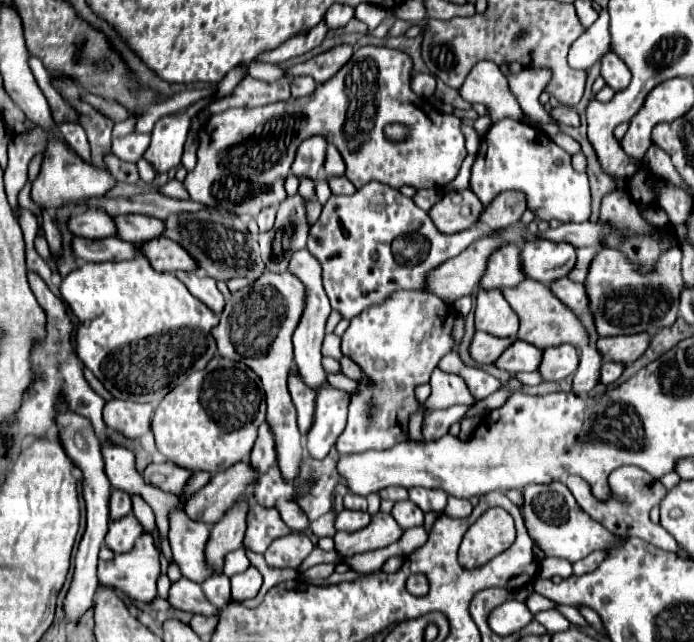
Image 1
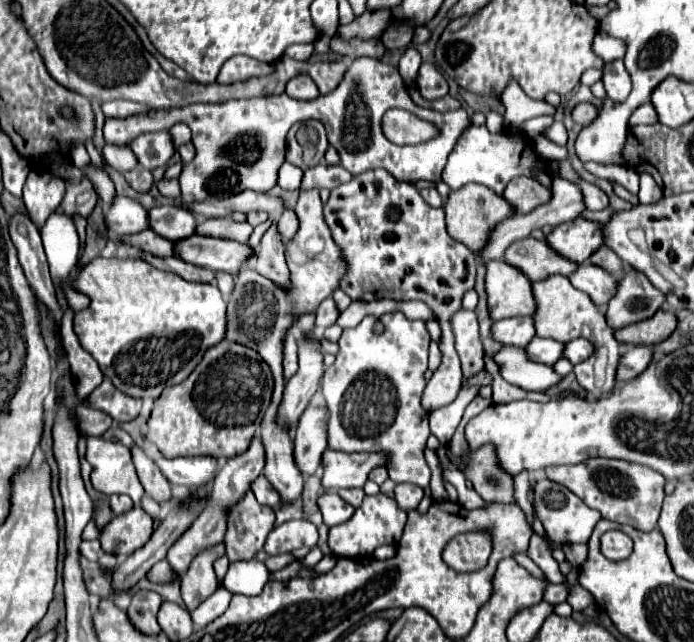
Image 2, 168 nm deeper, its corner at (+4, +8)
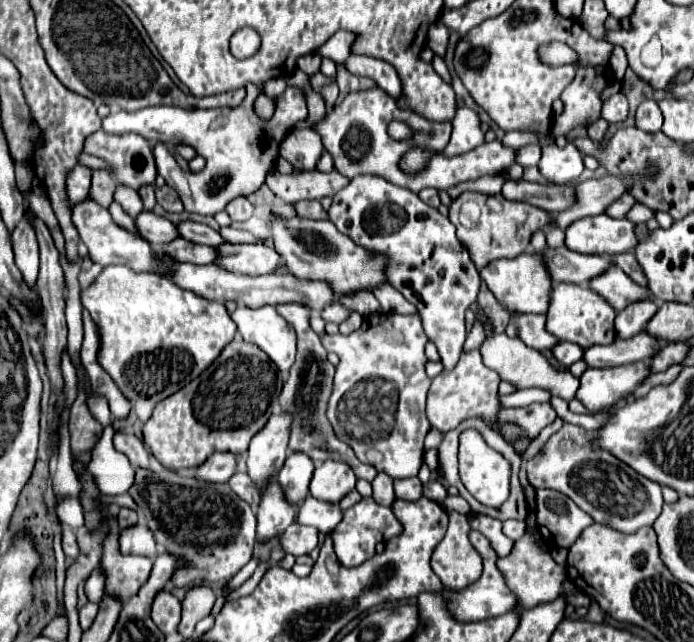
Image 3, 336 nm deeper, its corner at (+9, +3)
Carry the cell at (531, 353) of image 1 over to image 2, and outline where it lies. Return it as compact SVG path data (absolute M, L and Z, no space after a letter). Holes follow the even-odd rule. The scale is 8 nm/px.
M533 337L531 345L525 345L525 353L531 357L531 361L539 361L545 365L553 365L563 351L563 343L555 339L543 339L543 337Z

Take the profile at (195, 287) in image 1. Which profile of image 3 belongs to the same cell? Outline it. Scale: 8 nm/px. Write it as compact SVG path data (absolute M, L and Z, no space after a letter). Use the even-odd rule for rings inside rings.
M90 200L90 202L82 202L82 204L74 206L72 222L74 222L74 226L80 234L80 240L88 248L88 256L90 256L92 262L96 262L104 268L112 266L112 264L126 264L134 272L164 272L162 264L154 258L154 252L152 252L150 244L144 242L142 238L136 238L132 232L120 228L118 224L114 224L108 209L98 206L96 202Z

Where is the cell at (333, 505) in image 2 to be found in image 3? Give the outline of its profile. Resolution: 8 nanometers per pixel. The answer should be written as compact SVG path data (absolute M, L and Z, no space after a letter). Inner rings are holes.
M308 496L302 502L298 518L296 518L298 524L302 524L302 526L316 526L324 534L332 532L338 526L340 520L342 520L342 512L340 512L338 504L322 502L322 500L316 500L312 496Z

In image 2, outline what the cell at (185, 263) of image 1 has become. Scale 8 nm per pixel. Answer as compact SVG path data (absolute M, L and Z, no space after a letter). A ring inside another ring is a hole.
M203 235L185 237L185 241L179 241L179 259L211 271L235 273L249 255L251 249L235 241L223 241Z

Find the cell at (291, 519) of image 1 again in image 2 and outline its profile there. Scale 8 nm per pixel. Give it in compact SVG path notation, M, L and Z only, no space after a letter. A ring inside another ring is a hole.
M263 475L257 477L257 481L251 485L251 491L255 493L255 497L257 497L257 501L259 501L261 505L269 505L269 507L273 507L273 509L279 509L279 507L281 507L279 493L275 493L273 485L271 485Z

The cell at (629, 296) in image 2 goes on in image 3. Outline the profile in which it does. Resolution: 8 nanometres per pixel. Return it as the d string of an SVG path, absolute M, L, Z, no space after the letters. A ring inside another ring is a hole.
M654 300L634 302L626 310L618 312L618 316L616 316L618 338L626 340L626 338L632 338L634 334L640 334L656 312L658 312L658 306L654 304Z

